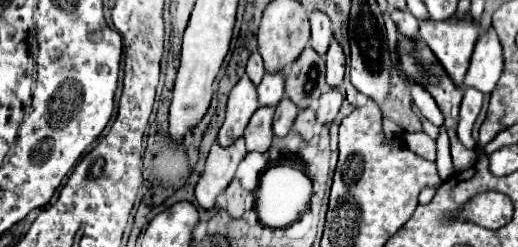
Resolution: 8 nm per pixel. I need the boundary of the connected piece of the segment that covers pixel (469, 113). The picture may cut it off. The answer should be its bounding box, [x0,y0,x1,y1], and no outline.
[458,89,482,149]

